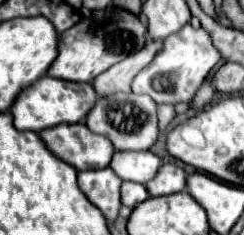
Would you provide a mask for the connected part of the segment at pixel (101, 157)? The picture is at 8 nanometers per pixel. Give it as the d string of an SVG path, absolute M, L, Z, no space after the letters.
M83 123L57 125L41 131L39 137L55 157L73 165L77 171L107 167L115 153L109 139L89 131Z

